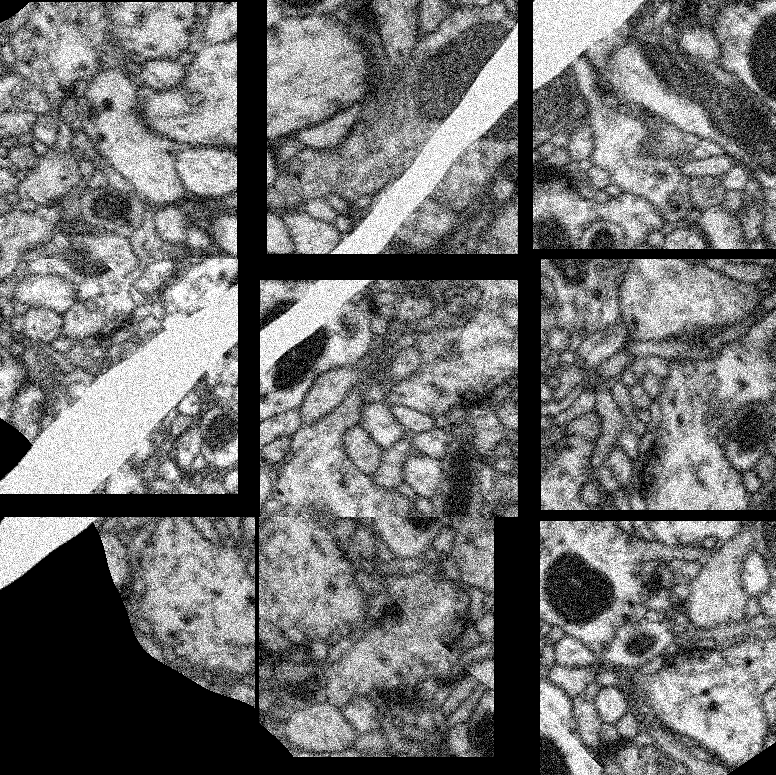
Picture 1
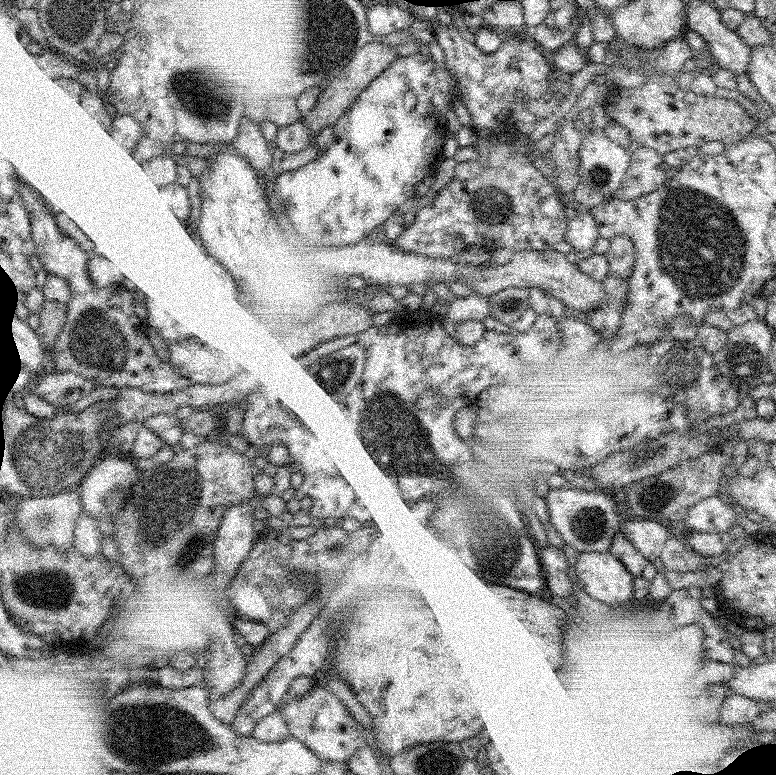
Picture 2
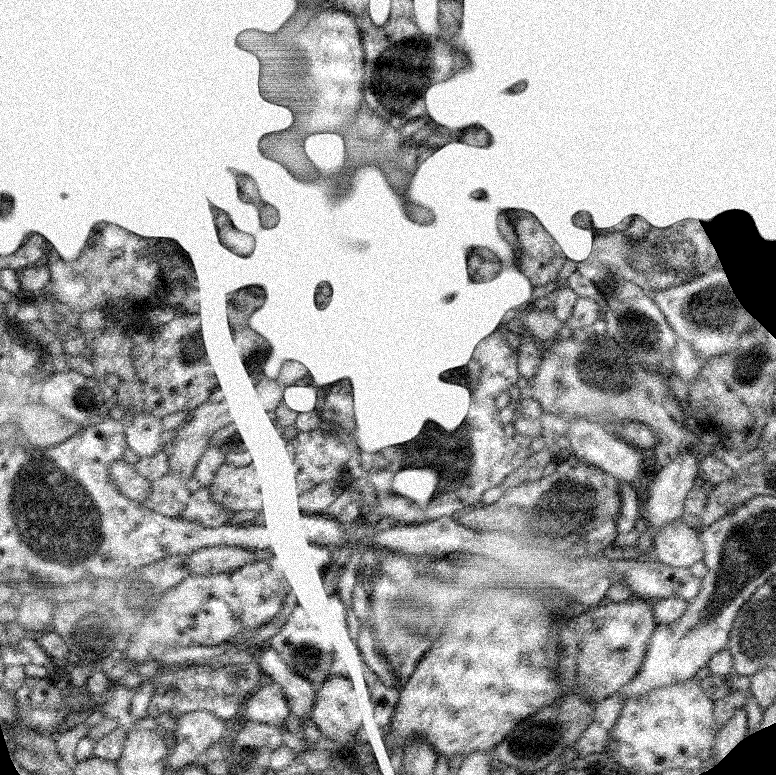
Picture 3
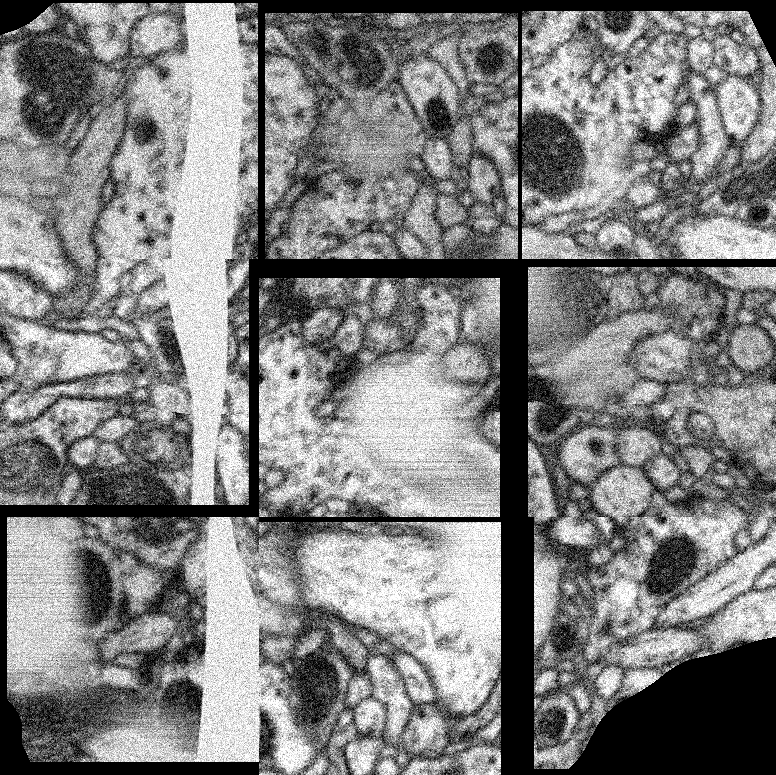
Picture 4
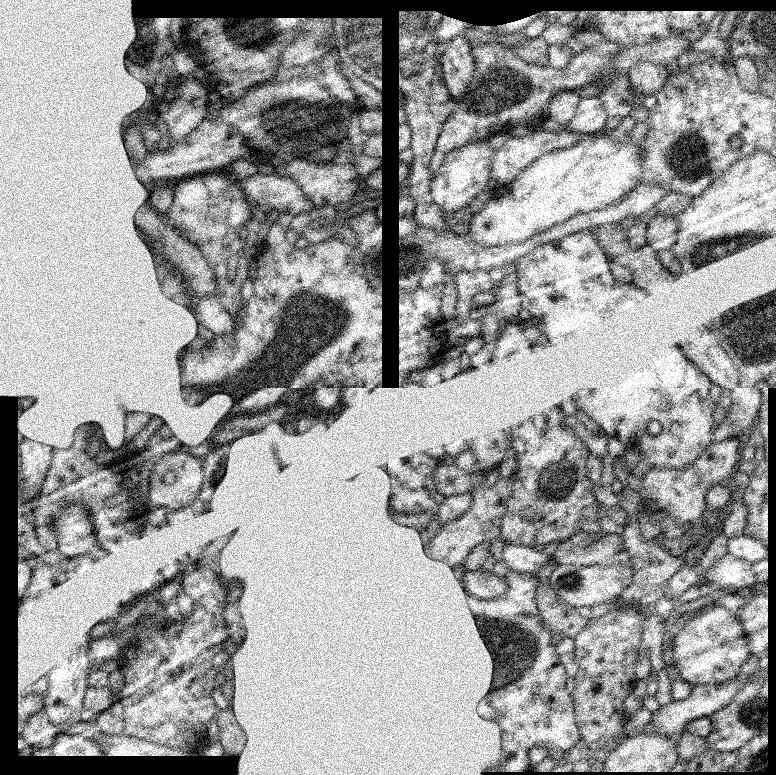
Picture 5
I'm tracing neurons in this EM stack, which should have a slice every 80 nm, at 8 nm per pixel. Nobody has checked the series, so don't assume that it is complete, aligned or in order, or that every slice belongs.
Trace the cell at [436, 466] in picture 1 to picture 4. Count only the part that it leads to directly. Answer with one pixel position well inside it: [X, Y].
[438, 160]

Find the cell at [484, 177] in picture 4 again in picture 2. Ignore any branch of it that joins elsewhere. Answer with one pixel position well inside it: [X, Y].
[621, 259]

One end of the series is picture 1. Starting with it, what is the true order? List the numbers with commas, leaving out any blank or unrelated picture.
1, 3, 2, 5, 4

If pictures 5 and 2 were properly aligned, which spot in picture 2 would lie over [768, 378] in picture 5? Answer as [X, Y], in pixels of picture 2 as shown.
[367, 15]

